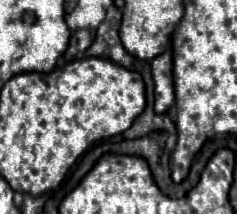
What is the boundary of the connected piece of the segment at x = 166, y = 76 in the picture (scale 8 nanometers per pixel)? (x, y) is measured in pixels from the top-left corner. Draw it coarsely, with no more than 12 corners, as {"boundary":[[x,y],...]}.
{"boundary":[[172,53],[152,59],[156,113],[174,105]]}

